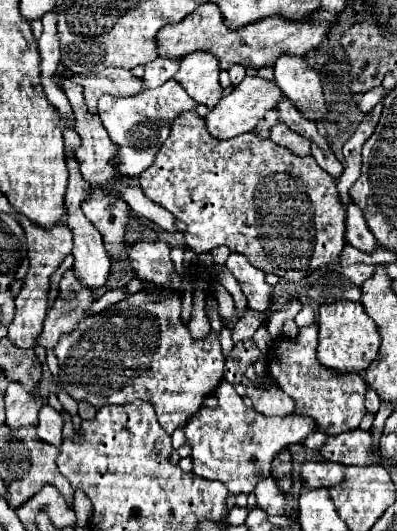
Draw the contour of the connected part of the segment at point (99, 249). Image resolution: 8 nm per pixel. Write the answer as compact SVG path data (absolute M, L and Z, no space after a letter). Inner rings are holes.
M71 121L69 125L65 125L63 129L65 133L65 147L67 147L67 167L69 167L69 185L67 185L67 193L65 193L65 223L69 225L71 233L73 233L73 257L75 257L75 263L73 263L73 269L75 273L81 277L83 285L85 287L93 287L93 289L99 289L105 285L107 277L109 277L109 269L111 269L111 259L103 247L103 237L99 235L99 231L95 231L93 223L83 215L79 203L83 199L87 199L87 183L83 183L81 175L79 175L79 163L77 159L73 157L73 151L81 145L81 137L79 133L75 131L75 121Z

